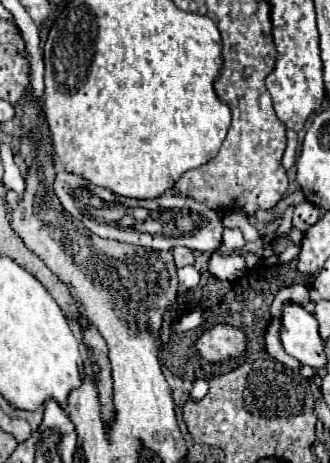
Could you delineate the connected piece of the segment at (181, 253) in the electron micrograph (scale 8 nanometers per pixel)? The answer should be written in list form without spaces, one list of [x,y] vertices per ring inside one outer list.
[[[178,246],[178,248],[172,250],[172,254],[174,254],[174,260],[176,260],[176,266],[178,266],[178,268],[182,268],[182,266],[186,266],[186,264],[194,264],[194,254],[192,254],[190,248]]]

